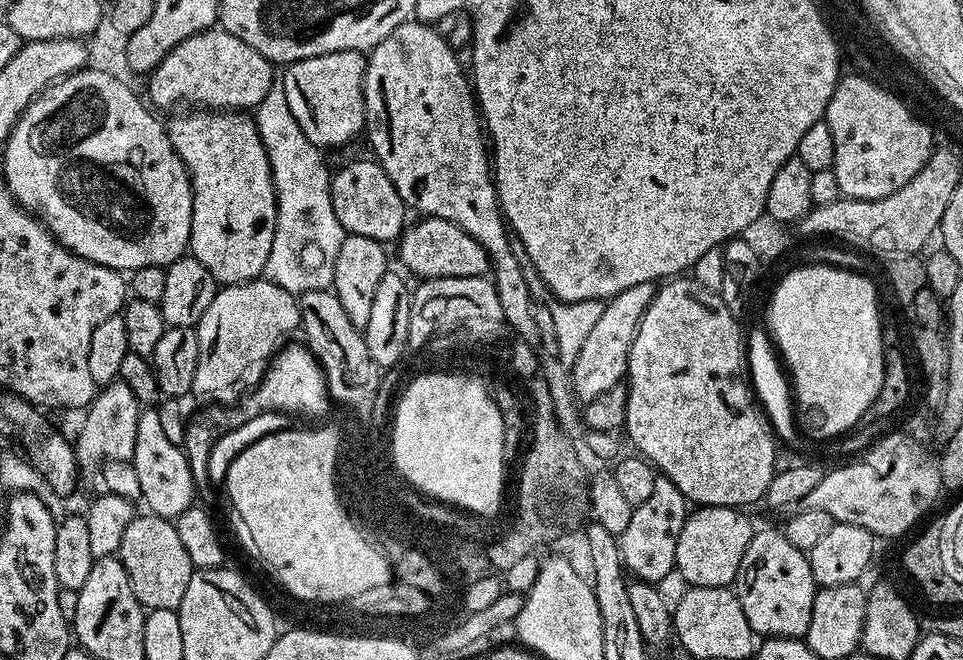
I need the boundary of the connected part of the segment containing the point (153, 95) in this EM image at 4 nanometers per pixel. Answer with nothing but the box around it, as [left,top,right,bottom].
[147,26,274,110]

